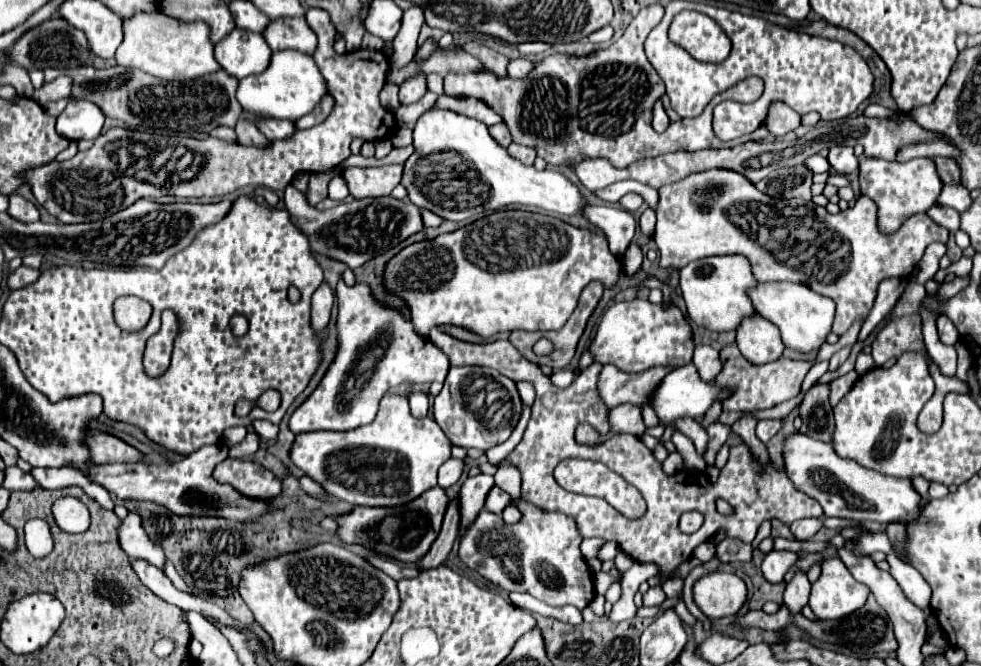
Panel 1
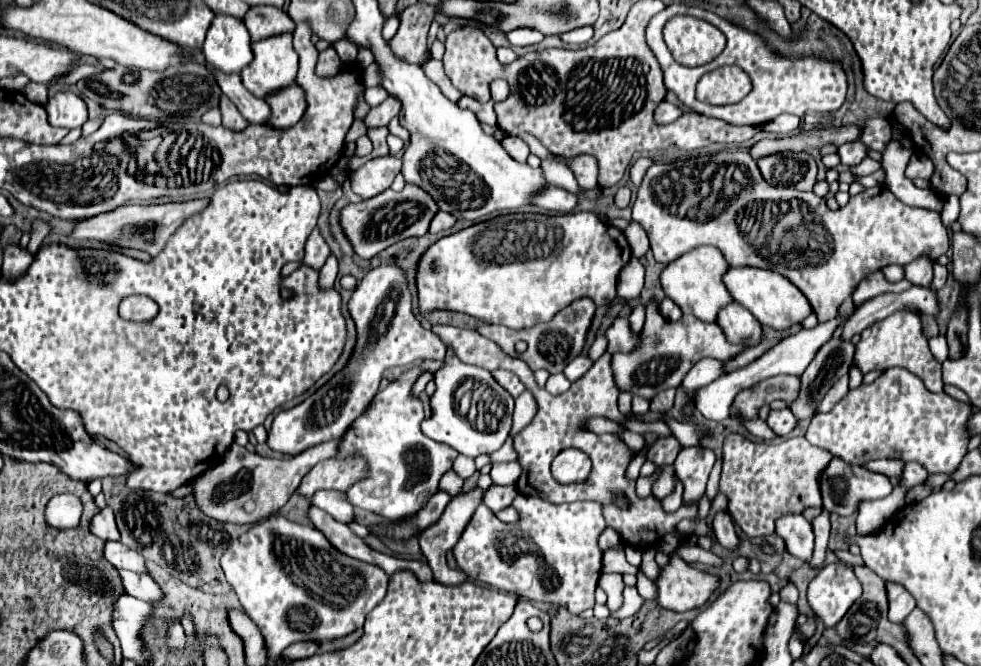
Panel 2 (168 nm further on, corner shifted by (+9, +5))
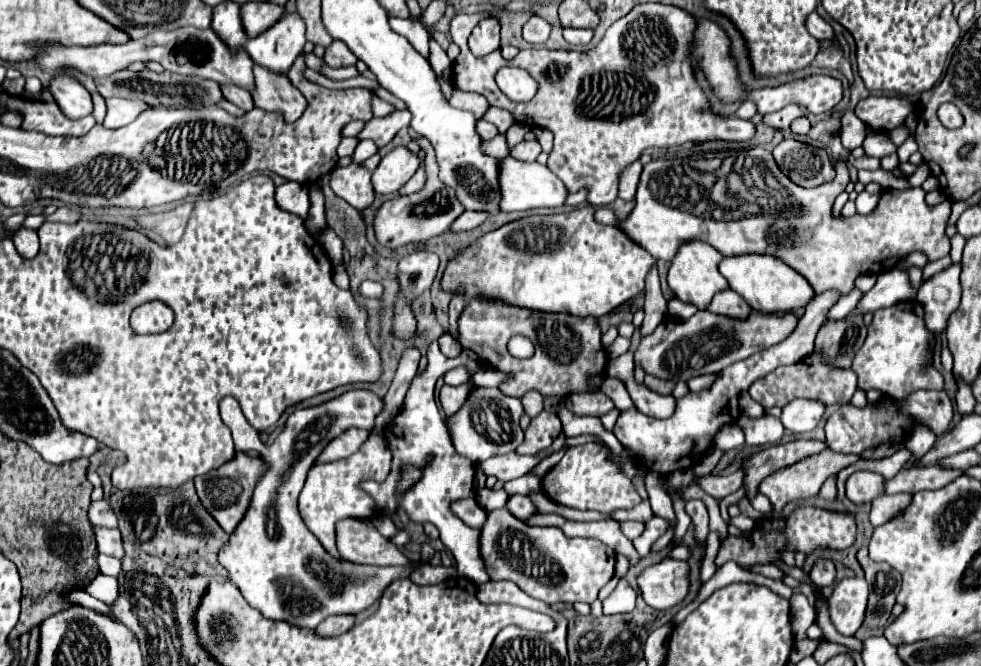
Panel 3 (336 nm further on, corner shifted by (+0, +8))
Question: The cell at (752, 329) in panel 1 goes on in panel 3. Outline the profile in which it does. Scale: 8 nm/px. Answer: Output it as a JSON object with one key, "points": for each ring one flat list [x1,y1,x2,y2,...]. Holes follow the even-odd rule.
{"points":[[725,289,721,293,717,293,709,305,711,313,717,315,727,315,727,317,739,317,739,319,747,319,751,315,751,307,747,305,747,301,743,297,739,297,733,289]]}

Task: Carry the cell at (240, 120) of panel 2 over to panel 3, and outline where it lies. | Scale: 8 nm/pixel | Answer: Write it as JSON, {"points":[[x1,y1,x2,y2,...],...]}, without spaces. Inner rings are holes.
{"points":[[221,85,221,91,223,91,223,97,227,101,231,101,233,105,245,109,245,111,251,111,255,105,253,105,253,97,251,93,247,93,245,89,241,87,235,87,235,85]]}

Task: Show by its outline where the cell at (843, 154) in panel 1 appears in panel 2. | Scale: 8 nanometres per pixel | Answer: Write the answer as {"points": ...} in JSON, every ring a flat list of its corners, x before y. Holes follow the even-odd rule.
{"points":[[856,140,856,142,842,144,838,148,838,154,840,154,844,166,856,166,856,164,860,164,868,156,868,148,862,142]]}

